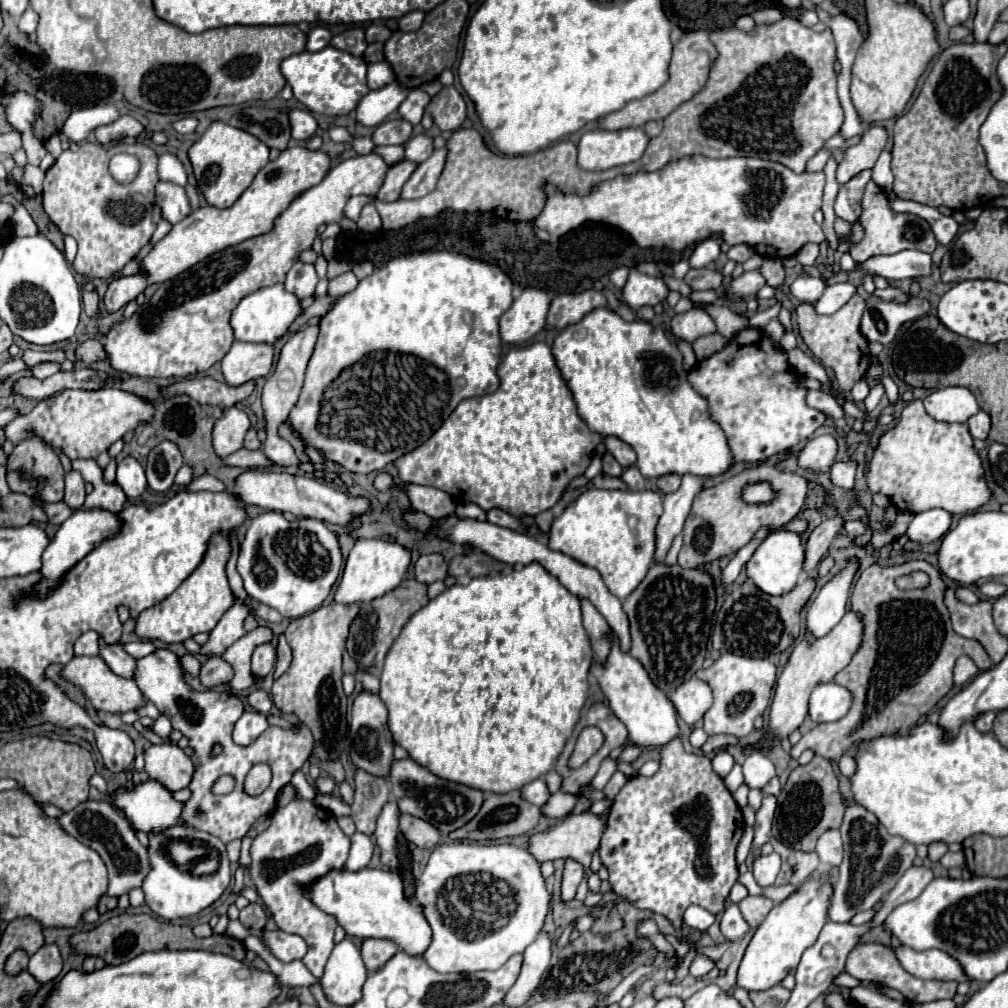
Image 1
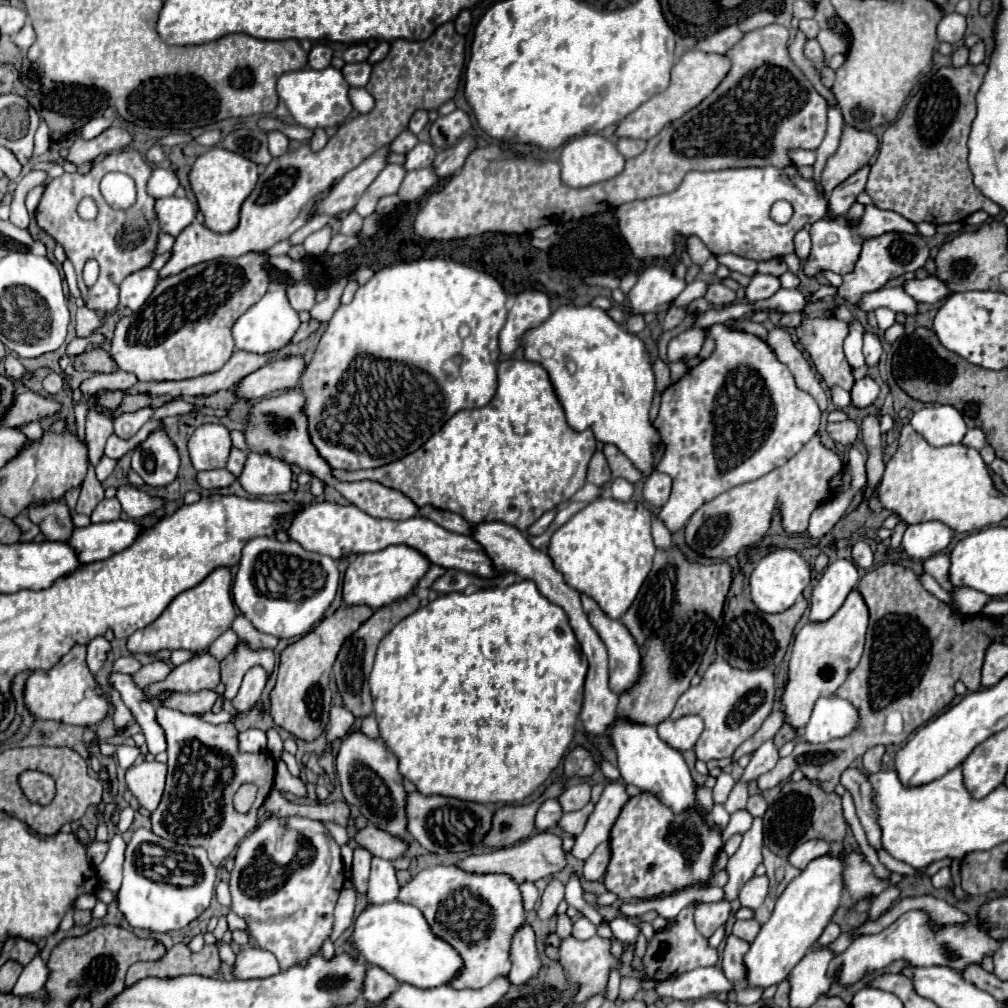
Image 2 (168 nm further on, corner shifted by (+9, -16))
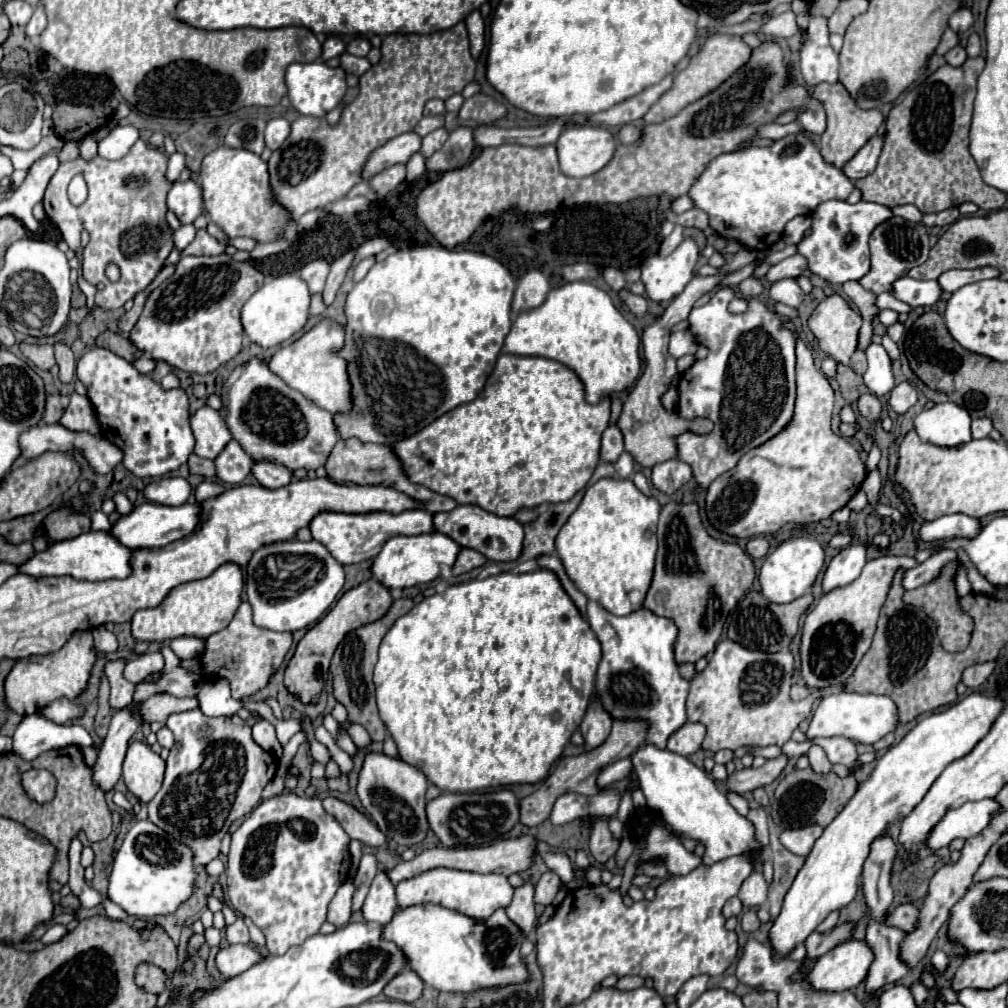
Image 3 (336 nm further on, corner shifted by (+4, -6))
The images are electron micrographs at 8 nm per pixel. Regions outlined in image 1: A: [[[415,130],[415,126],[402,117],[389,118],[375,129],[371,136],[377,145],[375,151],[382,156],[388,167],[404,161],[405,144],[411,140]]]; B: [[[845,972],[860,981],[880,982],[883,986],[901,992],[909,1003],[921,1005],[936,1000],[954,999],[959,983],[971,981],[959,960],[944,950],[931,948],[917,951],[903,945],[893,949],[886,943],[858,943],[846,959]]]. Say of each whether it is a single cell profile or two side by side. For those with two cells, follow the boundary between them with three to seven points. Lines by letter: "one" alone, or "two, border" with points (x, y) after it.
A: two, border (404, 145), (382, 144), (377, 147)
B: two, border (895, 949), (895, 955), (899, 963), (913, 975), (922, 979), (955, 980), (958, 983)

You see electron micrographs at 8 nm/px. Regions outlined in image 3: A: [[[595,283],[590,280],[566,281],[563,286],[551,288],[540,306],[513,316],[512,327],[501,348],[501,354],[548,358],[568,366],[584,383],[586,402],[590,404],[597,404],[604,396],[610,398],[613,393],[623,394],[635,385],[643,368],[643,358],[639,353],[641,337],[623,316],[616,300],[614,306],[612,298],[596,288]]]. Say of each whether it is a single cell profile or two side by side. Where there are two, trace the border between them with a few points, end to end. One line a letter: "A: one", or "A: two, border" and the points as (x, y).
A: one

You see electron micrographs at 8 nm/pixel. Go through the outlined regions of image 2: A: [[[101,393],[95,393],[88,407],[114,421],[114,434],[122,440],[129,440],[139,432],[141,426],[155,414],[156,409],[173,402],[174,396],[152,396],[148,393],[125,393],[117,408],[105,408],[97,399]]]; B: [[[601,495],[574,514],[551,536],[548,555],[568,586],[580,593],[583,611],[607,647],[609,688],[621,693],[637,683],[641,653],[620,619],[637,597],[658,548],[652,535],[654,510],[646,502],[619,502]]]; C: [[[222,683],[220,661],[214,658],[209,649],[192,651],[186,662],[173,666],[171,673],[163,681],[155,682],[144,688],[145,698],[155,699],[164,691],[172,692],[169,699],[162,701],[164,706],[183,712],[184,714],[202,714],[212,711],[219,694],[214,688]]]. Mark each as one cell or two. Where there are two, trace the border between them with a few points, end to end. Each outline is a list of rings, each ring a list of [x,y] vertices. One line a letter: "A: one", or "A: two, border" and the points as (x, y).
A: two, border (155, 409), (148, 406), (135, 411), (125, 412), (114, 421)
B: two, border (580, 593), (586, 593), (610, 617), (619, 619)
C: two, border (213, 689), (205, 688), (196, 691), (175, 691), (172, 693)

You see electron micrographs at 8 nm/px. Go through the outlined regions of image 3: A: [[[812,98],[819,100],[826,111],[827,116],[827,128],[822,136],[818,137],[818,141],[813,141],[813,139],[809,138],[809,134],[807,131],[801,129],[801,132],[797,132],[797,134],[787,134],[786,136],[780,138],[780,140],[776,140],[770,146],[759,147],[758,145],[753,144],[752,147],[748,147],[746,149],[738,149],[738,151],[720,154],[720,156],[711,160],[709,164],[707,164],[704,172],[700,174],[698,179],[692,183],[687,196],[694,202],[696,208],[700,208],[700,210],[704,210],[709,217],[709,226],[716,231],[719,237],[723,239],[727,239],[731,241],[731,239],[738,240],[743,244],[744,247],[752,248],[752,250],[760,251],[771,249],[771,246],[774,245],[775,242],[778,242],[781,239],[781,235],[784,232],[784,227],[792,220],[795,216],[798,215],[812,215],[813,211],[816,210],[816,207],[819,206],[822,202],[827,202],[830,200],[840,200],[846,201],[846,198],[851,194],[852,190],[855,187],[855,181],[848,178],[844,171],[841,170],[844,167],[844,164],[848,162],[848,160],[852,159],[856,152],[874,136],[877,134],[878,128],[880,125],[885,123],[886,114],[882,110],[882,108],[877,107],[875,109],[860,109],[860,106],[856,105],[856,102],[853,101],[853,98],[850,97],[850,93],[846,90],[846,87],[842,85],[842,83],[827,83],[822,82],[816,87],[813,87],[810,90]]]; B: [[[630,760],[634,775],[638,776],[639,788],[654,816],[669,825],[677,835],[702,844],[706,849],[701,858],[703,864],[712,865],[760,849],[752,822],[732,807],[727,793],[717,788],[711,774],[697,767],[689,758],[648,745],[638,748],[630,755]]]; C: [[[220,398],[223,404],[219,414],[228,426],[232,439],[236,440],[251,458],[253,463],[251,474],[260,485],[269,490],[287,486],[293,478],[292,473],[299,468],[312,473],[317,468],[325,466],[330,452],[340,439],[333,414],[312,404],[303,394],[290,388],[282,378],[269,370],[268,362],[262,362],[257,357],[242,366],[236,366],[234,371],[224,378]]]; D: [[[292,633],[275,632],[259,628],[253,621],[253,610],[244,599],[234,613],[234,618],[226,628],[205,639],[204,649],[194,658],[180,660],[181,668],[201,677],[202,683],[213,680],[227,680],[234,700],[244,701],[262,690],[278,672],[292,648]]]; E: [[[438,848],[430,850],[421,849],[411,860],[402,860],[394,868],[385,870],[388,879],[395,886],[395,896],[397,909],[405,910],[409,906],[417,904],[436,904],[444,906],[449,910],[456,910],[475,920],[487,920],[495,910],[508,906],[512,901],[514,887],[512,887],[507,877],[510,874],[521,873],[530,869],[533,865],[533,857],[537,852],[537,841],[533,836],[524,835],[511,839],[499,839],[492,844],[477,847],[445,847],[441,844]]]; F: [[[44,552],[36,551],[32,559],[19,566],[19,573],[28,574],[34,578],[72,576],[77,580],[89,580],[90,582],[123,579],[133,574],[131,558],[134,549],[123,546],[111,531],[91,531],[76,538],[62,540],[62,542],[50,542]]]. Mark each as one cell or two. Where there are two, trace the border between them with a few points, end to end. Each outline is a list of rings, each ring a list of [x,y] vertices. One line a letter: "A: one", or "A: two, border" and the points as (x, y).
A: two, border (818, 141), (821, 155), (829, 163), (840, 168)
B: one
C: two, border (253, 463), (262, 460), (274, 461), (284, 465), (292, 472)
D: one
E: two, border (507, 876), (494, 872), (480, 873), (449, 867), (433, 867), (404, 879), (395, 887)
F: one

